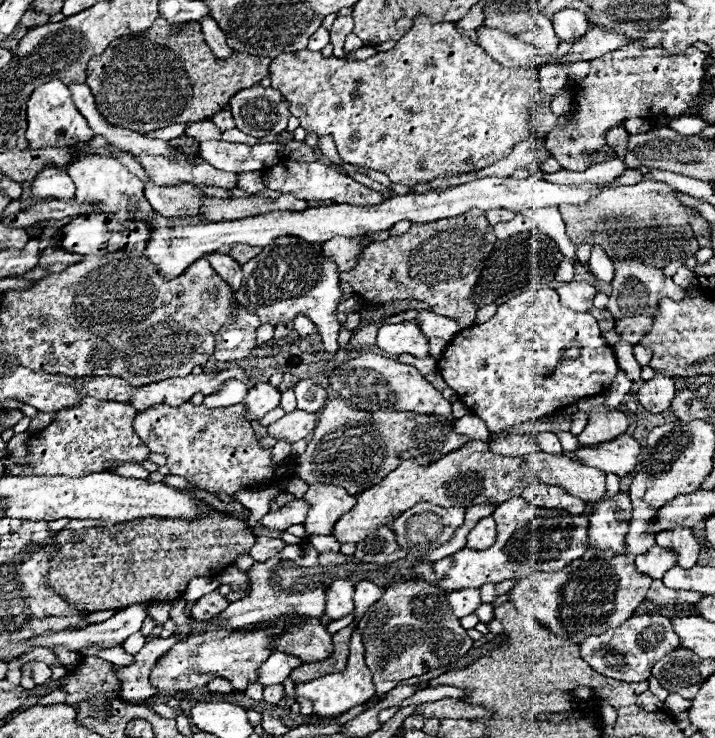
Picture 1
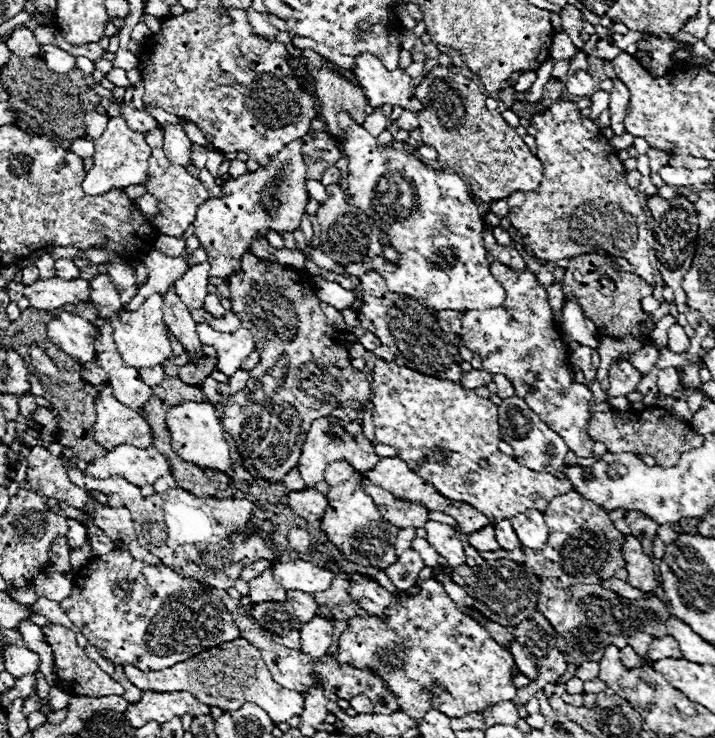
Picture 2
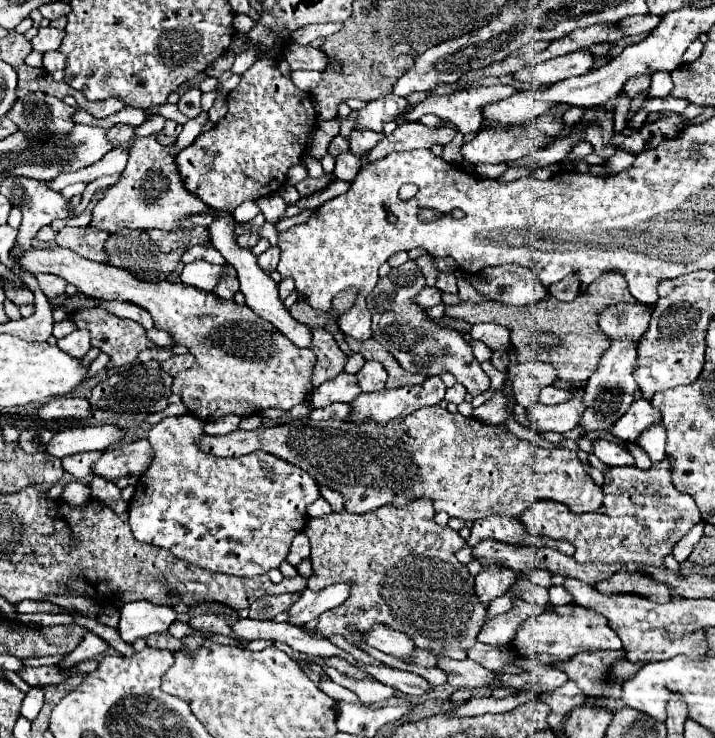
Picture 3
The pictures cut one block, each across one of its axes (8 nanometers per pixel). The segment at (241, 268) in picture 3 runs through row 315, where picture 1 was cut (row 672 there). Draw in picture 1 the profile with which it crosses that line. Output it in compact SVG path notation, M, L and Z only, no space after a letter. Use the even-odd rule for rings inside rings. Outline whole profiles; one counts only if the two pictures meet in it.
M274 652L260 668L258 668L258 682L262 686L268 686L268 684L282 684L290 672L294 668L298 668L302 664L300 658L292 656L292 654L286 654L286 652Z

